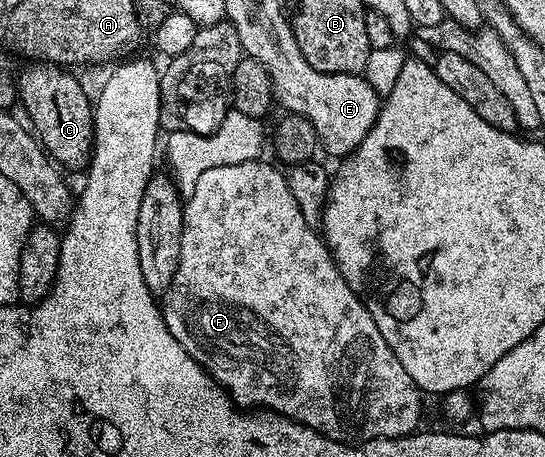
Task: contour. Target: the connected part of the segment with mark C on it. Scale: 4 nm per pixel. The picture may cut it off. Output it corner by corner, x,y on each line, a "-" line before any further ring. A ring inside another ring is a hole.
30,62
25,66
27,68
22,73
17,73
16,76
18,100
26,107
26,112
30,115
28,124
34,135
38,137
38,143
45,148
46,155
63,169
85,169
90,162
90,153
94,150
94,106
91,93
89,96
82,89
81,82
70,73
73,71
67,70
65,67
45,62

